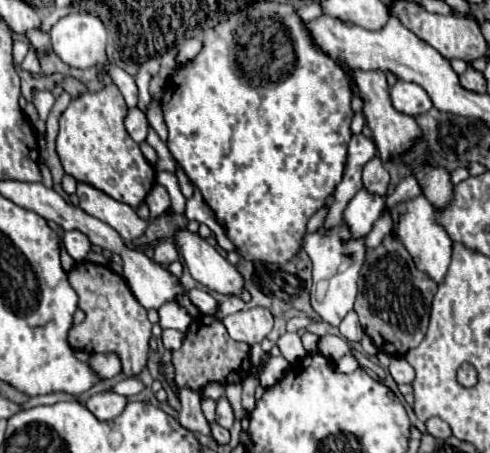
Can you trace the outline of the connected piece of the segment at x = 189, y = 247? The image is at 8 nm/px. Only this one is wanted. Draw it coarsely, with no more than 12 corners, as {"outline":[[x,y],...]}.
{"outline":[[199,234],[175,246],[197,282],[249,302],[239,270]]}

